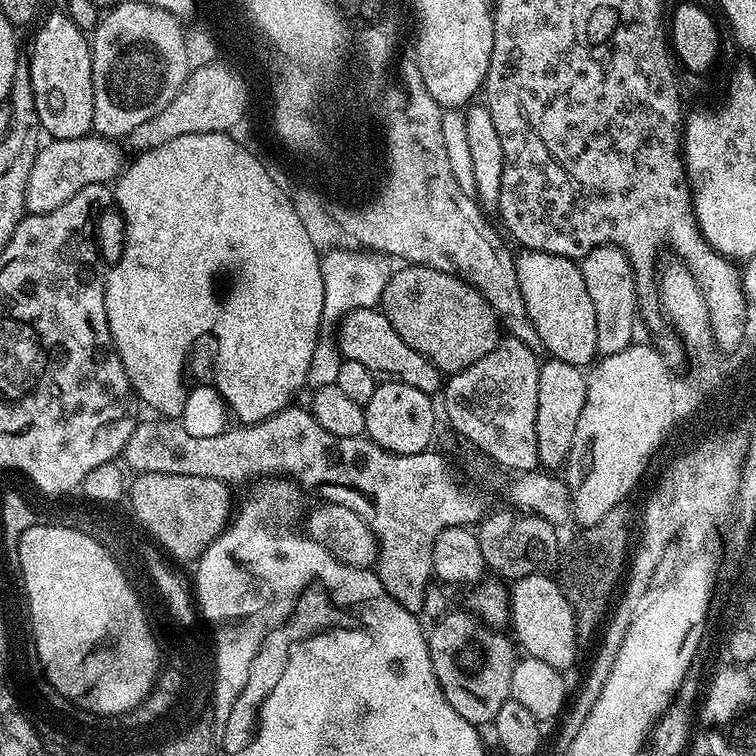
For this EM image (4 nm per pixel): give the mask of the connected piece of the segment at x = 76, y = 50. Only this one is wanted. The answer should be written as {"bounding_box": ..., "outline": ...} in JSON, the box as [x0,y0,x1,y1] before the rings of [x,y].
{"bounding_box":[26,11,93,140],"outline":[[[67,11],[52,12],[42,20],[32,40],[32,49],[26,52],[41,129],[54,140],[82,138],[93,131],[92,45],[85,32],[74,26]]]}

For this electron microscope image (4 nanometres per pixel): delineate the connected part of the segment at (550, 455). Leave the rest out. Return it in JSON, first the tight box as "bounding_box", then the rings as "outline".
{"bounding_box":[536,358,587,470],"outline":[[[548,358],[541,363],[538,374],[538,418],[536,419],[541,469],[560,470],[567,464],[570,446],[574,442],[574,426],[578,426],[578,414],[582,414],[582,406],[586,402],[587,385],[585,373],[570,362]]]}

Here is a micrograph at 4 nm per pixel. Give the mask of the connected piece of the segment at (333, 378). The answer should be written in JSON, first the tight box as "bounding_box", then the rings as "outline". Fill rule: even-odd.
{"bounding_box":[307,246,394,390],"outline":[[[337,246],[321,257],[323,306],[320,331],[322,337],[316,341],[314,355],[310,358],[310,370],[307,371],[307,385],[314,390],[337,382],[343,356],[340,354],[340,348],[333,334],[342,317],[355,309],[375,307],[383,299],[386,282],[394,271],[391,261],[380,253],[360,248],[348,250],[344,247]]]}

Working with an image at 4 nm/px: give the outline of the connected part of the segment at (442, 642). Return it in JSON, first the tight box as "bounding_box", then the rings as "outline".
{"bounding_box":[427,610,518,726],"outline":[[[448,610],[431,626],[433,626],[432,632],[430,628],[427,633],[430,662],[434,666],[434,674],[438,678],[438,682],[446,694],[446,702],[450,702],[450,706],[454,706],[454,710],[458,710],[458,714],[462,714],[462,718],[466,718],[466,722],[477,726],[491,725],[496,719],[498,710],[502,710],[502,702],[509,700],[512,694],[510,674],[518,659],[517,653],[512,653],[513,641],[507,635],[504,637],[503,631],[489,628],[487,624],[483,624],[477,616],[473,616],[467,610],[461,610],[461,612]]]}

